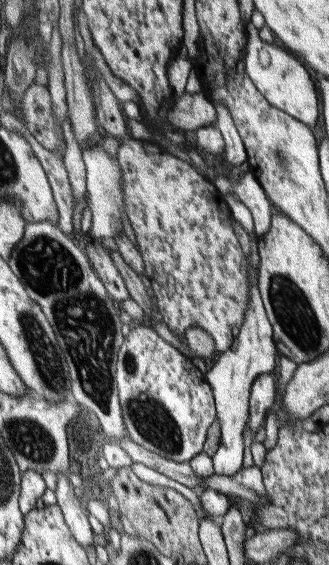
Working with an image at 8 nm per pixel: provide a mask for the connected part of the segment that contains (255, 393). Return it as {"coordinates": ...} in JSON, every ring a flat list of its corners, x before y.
{"coordinates":[[259,374,255,376,251,388,249,388,249,398,247,398,247,416,249,416,249,428,255,434,259,426,265,422,265,410,273,406,275,402,275,376,273,374]]}

